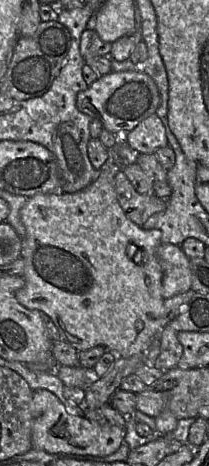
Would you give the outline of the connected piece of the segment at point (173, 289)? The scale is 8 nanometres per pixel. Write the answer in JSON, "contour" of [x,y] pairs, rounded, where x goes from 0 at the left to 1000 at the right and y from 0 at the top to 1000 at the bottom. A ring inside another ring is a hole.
{"contour":[[[770,524],[751,552],[780,582],[775,633],[809,642],[914,620],[909,556],[861,528]]]}

